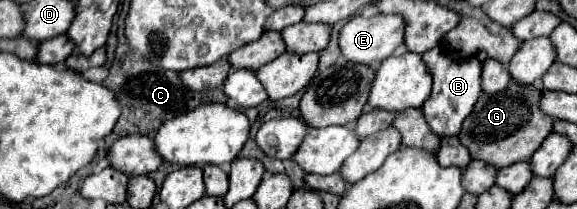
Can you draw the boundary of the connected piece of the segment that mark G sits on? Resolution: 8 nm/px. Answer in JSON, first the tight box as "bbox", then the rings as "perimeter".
{"bbox":[459,81,555,169],"perimeter":[[[513,81],[501,93],[481,95],[473,113],[463,121],[463,129],[459,133],[459,139],[463,145],[467,145],[471,157],[487,161],[497,169],[503,169],[517,161],[529,161],[543,139],[551,133],[551,125],[555,123],[553,117],[547,117],[539,109],[543,91],[545,89],[541,81],[529,85]]]}

